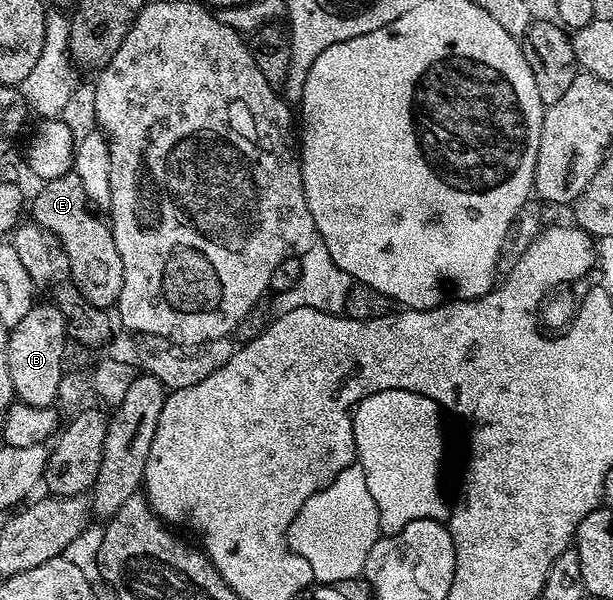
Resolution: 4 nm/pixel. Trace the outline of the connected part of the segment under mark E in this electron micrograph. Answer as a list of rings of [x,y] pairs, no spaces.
[[[68,173],[44,182],[41,187],[35,195],[35,204],[32,207],[30,204],[30,218],[49,229],[49,233],[61,241],[65,257],[69,257],[70,282],[85,297],[85,301],[104,309],[114,308],[121,297],[123,284],[121,253],[117,253],[110,226],[104,220],[102,223],[89,206],[81,177]]]

